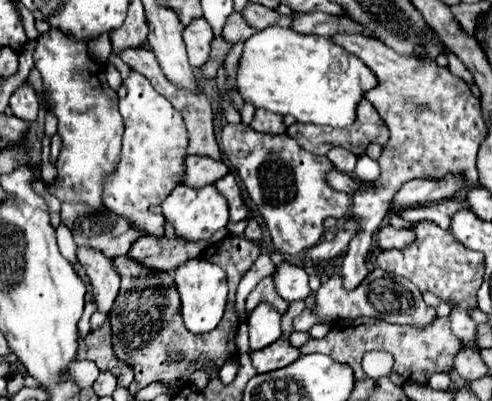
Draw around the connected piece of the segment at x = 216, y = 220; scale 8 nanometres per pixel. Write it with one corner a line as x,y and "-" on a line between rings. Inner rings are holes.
187,184
177,186
167,200
161,204
165,218
169,218
175,226
175,232
179,238
197,242
197,240
207,240
211,238
217,230
225,228
229,222
229,208
225,196
215,188
215,184
207,184
203,188
191,188

